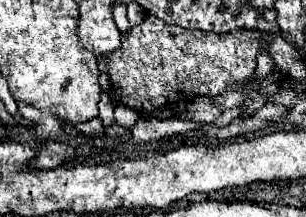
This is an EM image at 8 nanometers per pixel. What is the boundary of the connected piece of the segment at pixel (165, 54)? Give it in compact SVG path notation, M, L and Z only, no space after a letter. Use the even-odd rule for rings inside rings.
M147 16L139 26L121 34L121 46L107 56L111 96L143 116L173 102L191 102L197 96L217 96L229 84L237 84L253 76L257 56L263 52L261 30L235 30L227 34L191 32L169 26L157 16Z

